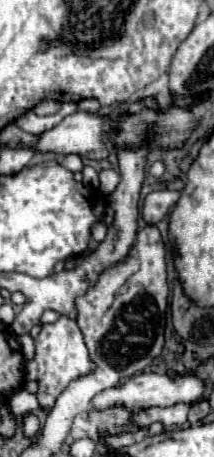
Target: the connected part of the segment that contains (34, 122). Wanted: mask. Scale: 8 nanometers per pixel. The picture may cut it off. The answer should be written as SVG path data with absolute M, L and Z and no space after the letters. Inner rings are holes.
M63 103L61 109L55 115L47 115L47 117L39 117L33 111L27 111L25 115L21 115L17 119L17 125L25 131L25 133L33 133L33 135L41 135L49 129L53 129L55 125L59 125L67 115L75 113L77 105L75 103Z

